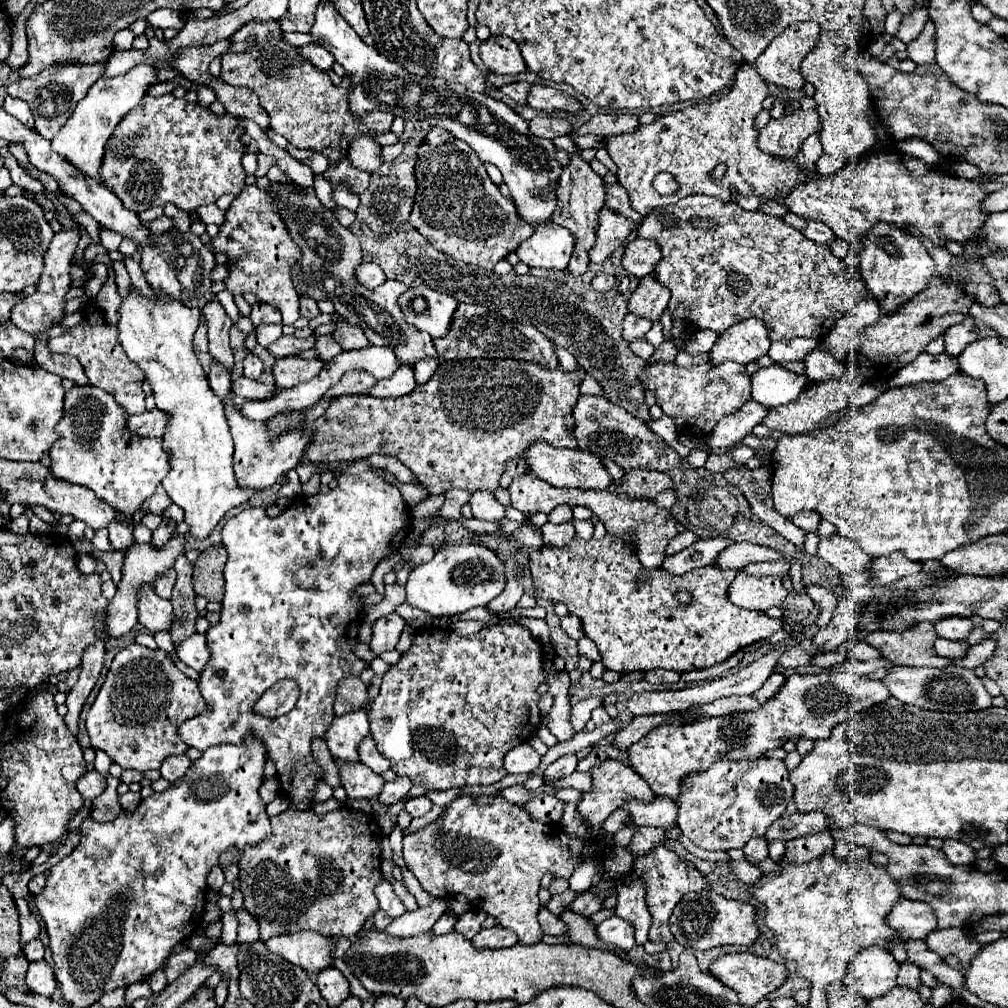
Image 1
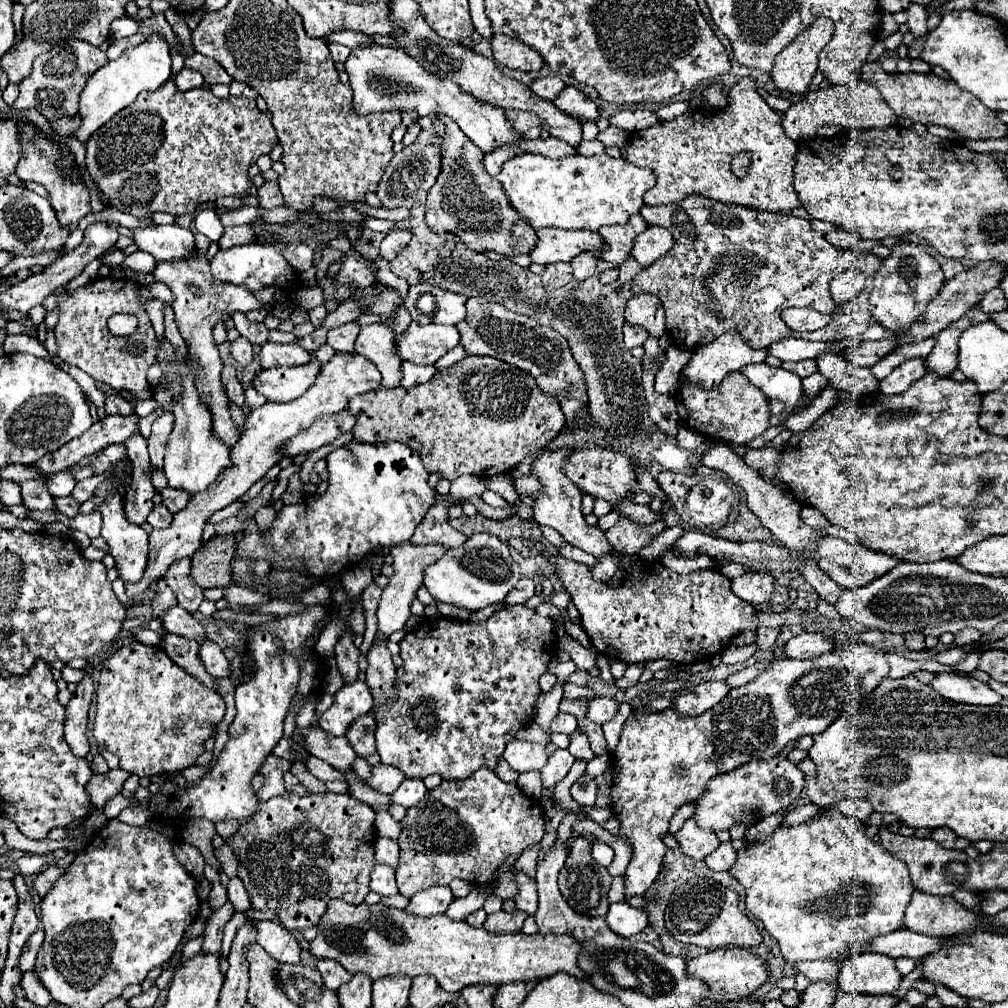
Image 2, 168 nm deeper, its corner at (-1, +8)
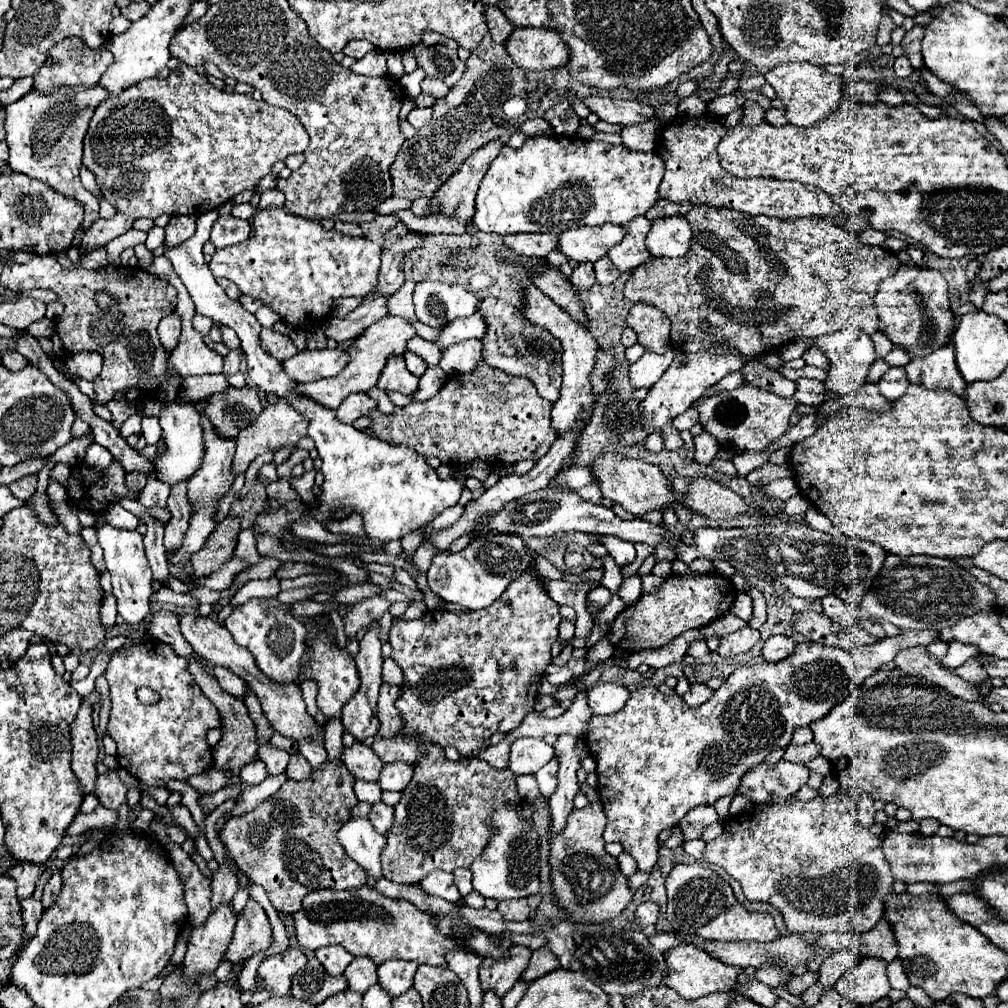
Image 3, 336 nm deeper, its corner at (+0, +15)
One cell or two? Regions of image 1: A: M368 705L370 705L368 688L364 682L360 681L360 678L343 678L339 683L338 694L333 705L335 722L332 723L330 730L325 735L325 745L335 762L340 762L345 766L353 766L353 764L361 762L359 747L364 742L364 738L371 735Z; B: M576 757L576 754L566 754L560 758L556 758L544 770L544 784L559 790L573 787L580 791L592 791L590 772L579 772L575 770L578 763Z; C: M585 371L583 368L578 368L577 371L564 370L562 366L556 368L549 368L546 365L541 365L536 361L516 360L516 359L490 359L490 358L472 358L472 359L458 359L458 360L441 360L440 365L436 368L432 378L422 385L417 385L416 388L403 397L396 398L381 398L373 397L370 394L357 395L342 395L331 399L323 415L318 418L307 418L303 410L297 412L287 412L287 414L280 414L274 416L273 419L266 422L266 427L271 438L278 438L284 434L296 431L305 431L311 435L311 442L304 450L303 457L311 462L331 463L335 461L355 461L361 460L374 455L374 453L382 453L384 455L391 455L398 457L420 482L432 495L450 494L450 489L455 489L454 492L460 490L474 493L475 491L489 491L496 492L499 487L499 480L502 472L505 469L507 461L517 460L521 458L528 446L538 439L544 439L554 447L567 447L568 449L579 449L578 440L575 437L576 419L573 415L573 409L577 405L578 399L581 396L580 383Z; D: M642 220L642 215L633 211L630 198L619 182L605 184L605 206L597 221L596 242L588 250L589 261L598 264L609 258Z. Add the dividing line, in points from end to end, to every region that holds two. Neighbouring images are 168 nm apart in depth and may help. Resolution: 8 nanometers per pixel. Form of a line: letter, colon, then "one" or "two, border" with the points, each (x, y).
A: two, border (367, 709), (360, 708), (350, 713), (335, 716)
B: two, border (575, 771), (564, 777), (545, 779)
C: one
D: two, border (605, 206), (633, 219), (637, 224)

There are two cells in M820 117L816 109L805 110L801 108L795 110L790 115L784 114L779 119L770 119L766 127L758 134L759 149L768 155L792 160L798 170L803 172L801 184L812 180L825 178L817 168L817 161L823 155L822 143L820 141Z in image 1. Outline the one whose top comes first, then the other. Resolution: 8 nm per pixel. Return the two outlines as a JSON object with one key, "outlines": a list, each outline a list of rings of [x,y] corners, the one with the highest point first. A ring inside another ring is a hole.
{"outlines":[[[[816,109],[795,110],[779,119],[770,119],[758,134],[759,149],[768,155],[794,158],[808,136],[820,132],[820,117]]],[[[819,133],[810,135],[804,139],[798,154],[791,158],[792,164],[796,165],[798,170],[803,172],[801,184],[812,180],[820,180],[825,178],[817,168],[817,161],[823,155],[822,143],[820,141]]]]}

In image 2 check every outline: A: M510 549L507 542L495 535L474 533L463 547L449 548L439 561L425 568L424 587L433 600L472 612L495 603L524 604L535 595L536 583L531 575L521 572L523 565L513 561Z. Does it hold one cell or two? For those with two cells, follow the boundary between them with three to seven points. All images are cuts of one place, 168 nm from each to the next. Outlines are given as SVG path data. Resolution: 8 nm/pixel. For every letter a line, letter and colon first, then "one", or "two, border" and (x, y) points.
A: two, border (525, 574), (507, 594), (504, 601)

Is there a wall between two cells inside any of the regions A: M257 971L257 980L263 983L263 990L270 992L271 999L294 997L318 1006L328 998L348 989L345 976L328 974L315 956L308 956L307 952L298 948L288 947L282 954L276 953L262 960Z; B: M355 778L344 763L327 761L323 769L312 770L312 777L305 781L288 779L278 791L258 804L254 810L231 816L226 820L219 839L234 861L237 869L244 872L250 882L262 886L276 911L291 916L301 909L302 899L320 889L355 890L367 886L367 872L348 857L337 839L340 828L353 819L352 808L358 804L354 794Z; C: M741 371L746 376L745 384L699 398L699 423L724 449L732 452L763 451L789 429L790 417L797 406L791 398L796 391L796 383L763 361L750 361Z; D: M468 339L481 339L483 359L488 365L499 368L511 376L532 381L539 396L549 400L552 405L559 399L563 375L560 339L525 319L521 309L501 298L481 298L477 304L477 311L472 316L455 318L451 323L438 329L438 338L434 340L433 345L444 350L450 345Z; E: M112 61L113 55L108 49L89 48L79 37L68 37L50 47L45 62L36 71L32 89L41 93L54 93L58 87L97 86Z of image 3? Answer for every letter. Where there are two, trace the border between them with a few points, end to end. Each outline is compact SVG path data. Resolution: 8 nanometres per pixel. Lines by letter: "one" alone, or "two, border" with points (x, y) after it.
A: two, border (308, 956), (306, 963), (291, 979), (291, 996)
B: one
C: two, border (746, 382), (748, 381), (756, 386), (767, 388), (782, 397), (790, 398)
D: two, border (477, 310), (482, 316), (484, 324), (484, 332), (481, 339)
E: one

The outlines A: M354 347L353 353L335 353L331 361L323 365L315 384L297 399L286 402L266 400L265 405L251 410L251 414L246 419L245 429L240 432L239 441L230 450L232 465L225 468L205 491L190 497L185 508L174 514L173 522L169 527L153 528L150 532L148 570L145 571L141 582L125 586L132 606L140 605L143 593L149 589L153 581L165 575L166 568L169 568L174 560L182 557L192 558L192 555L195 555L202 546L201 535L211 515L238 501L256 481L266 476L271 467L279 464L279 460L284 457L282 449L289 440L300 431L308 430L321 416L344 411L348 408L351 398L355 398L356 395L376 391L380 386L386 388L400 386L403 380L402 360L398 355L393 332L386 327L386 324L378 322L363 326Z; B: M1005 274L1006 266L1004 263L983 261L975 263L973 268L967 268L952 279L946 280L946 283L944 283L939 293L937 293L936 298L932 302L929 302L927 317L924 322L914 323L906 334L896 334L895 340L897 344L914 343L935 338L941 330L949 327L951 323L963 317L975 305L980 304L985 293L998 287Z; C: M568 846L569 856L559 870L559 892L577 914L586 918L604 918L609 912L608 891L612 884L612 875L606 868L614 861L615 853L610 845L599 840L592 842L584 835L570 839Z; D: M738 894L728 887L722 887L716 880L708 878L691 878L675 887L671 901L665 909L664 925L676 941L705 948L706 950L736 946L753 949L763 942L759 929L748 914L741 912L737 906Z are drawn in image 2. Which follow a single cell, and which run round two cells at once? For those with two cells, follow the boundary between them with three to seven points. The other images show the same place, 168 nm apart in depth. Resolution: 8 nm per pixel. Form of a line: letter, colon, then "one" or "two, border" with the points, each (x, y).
A: two, border (355, 352), (362, 354), (377, 369), (381, 375), (381, 385)
B: one
C: two, border (593, 842), (591, 846), (592, 858), (605, 868)
D: one

